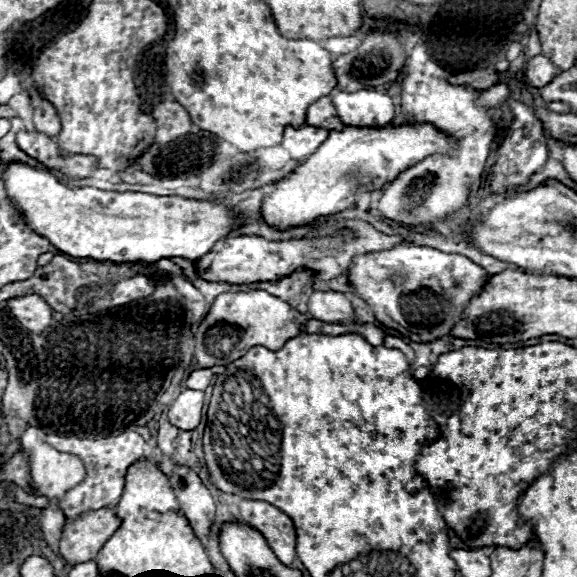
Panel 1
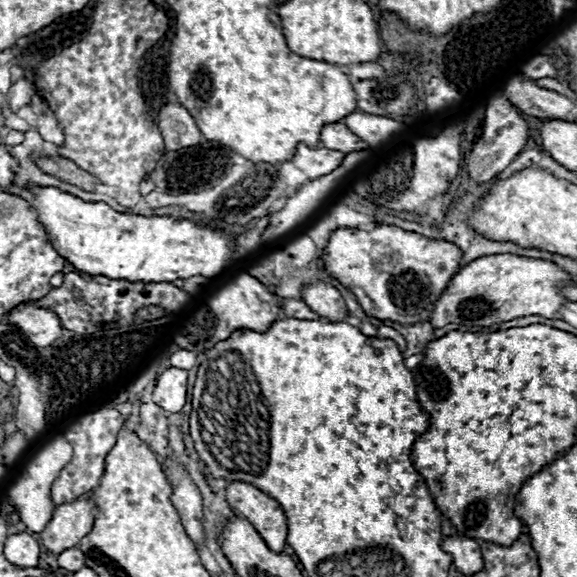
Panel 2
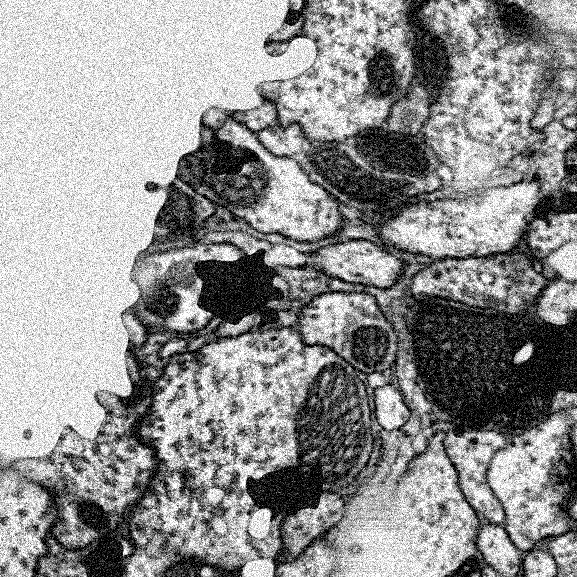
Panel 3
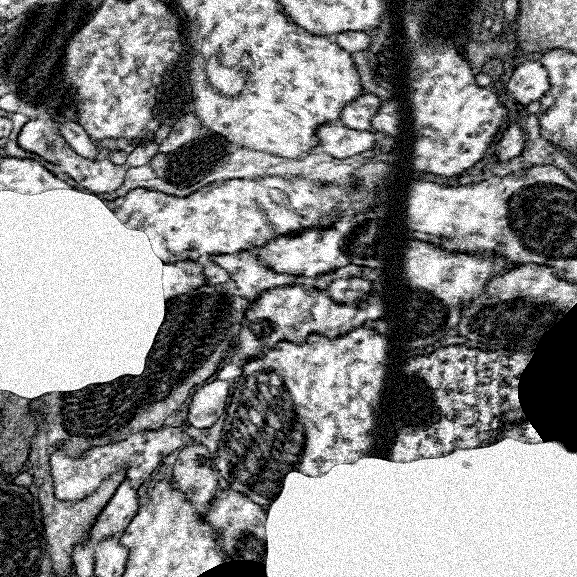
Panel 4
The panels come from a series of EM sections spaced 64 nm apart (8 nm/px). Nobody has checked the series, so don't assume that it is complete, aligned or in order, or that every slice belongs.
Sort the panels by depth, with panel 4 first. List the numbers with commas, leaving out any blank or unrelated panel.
4, 1, 2, 3

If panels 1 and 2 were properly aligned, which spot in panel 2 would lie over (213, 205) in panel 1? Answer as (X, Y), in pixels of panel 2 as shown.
(229, 225)

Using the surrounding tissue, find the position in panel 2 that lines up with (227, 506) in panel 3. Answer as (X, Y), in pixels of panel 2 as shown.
(341, 496)

